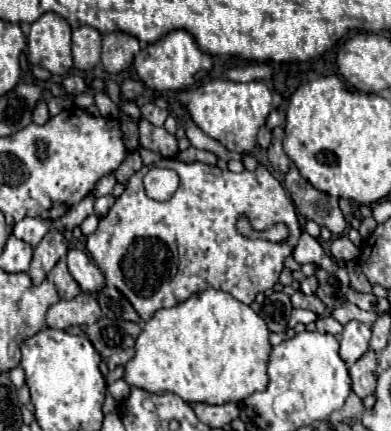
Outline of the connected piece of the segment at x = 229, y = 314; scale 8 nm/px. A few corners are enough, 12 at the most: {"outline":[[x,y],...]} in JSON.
{"outline":[[208,288],[158,310],[124,380],[186,402],[268,386],[268,326]]}

